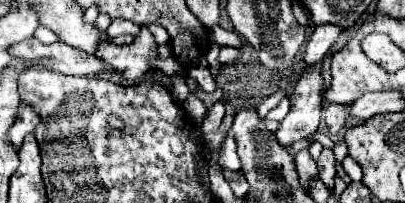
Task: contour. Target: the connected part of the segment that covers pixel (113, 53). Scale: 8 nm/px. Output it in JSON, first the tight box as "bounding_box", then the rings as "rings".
{"bounding_box":[94,29,156,81],"rings":[[[142,29],[132,45],[115,47],[111,42],[101,41],[94,56],[108,65],[128,81],[138,81],[150,69],[150,59],[156,59],[156,41],[148,29]]]}

